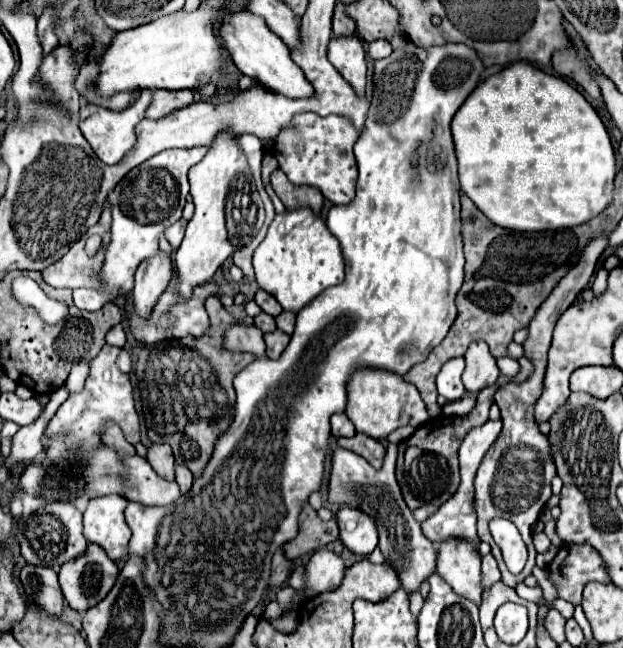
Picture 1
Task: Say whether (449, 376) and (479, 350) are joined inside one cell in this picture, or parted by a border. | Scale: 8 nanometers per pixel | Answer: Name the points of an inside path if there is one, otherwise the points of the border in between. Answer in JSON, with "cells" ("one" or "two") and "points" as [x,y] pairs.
{"cells":"two","points":[[464,356],[466,366],[465,371],[462,375],[462,381],[465,385],[465,388],[467,389],[467,394]]}

